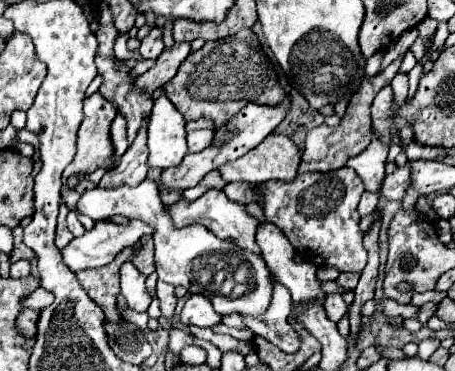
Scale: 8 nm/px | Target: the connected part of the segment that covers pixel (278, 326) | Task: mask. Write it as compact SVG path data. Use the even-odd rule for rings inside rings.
M271 276L273 282L273 296L271 304L267 306L267 312L257 318L243 318L245 326L251 328L255 334L265 336L271 344L279 346L283 352L297 352L299 348L299 336L289 328L287 316L291 312L291 296L289 290Z

